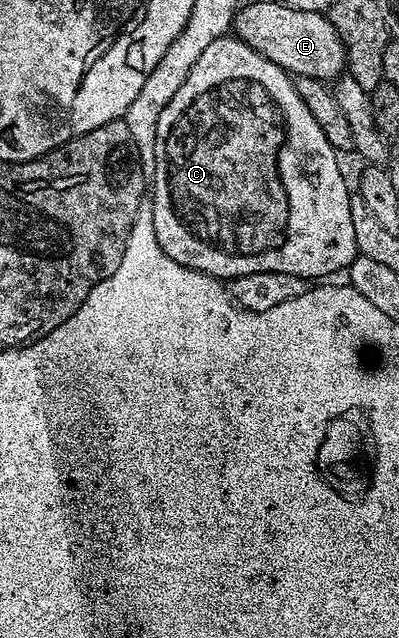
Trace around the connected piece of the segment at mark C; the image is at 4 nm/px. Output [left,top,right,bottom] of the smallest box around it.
[152,36,357,280]

